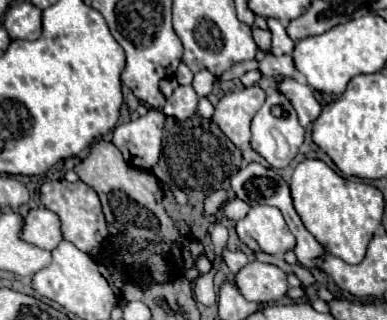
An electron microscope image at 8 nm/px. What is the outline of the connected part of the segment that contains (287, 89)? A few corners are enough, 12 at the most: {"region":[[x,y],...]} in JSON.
{"region":[[285,78],[277,88],[291,100],[301,126],[319,116],[321,104],[307,84]]}

